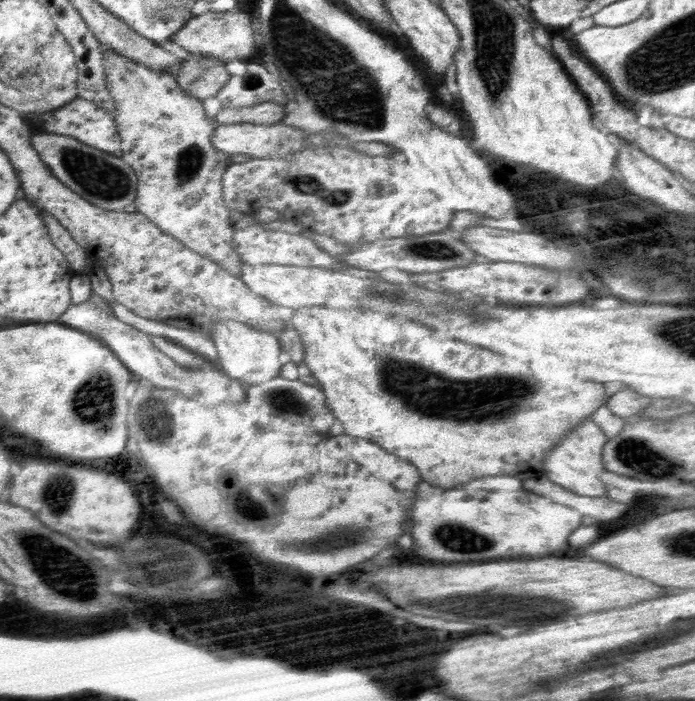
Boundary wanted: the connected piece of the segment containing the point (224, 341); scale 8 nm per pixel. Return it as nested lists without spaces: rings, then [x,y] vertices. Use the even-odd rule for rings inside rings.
[[[216,321],[211,326],[213,341],[221,370],[230,378],[243,381],[245,385],[269,381],[282,367],[278,355],[282,352],[279,339],[274,334],[255,329],[238,321]]]

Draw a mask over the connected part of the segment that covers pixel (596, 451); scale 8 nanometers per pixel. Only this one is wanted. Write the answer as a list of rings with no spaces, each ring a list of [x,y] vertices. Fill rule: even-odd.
[[[584,419],[544,455],[542,476],[548,477],[552,482],[576,494],[603,497],[608,491],[608,486],[599,480],[599,474],[606,471],[603,468],[602,458],[602,449],[606,442],[608,442],[608,438],[604,431],[591,419]]]

